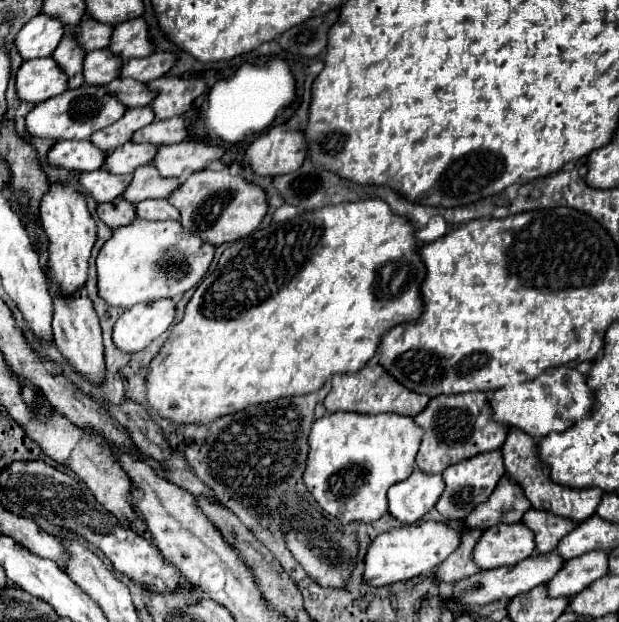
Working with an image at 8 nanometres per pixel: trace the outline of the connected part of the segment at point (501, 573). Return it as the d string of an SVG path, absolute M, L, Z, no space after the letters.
M550 551L550 553L538 553L538 555L530 555L524 561L512 565L504 565L504 567L496 567L496 569L488 569L482 571L478 575L472 575L468 579L462 579L458 583L452 585L452 597L458 599L458 603L464 601L464 605L484 605L490 601L498 601L498 599L512 599L516 595L522 595L530 589L534 589L536 585L544 585L546 581L550 581L562 567L564 567L566 559L560 557L558 551Z

